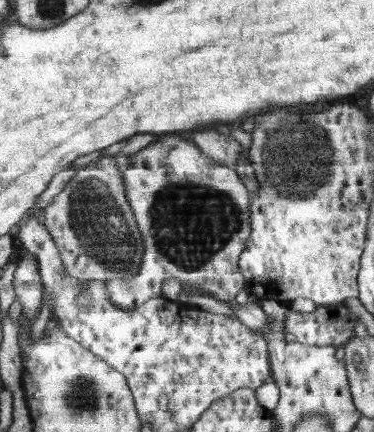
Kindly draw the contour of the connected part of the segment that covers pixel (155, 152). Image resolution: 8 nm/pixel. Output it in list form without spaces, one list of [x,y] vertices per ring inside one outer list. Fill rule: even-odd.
[[[171,133],[160,135],[159,139],[154,141],[148,148],[145,148],[138,152],[138,154],[129,157],[128,167],[123,171],[123,179],[126,183],[126,194],[129,196],[129,201],[136,213],[139,229],[143,234],[143,244],[145,245],[146,252],[143,253],[145,257],[141,262],[138,276],[122,277],[120,279],[115,278],[114,280],[106,282],[110,301],[116,303],[116,305],[120,305],[120,307],[126,309],[126,311],[132,311],[134,308],[150,300],[163,297],[162,288],[164,288],[164,282],[166,282],[168,278],[176,278],[183,286],[187,287],[191,291],[196,289],[203,290],[204,292],[213,295],[212,297],[218,301],[223,301],[227,304],[235,302],[238,294],[245,290],[247,284],[246,277],[241,271],[239,260],[241,259],[243,252],[246,250],[246,245],[248,244],[253,231],[251,221],[251,206],[253,203],[252,191],[246,186],[245,181],[242,180],[238,171],[226,165],[218,165],[213,159],[208,157],[201,148],[198,148],[196,143],[187,142],[186,138],[182,140],[182,138],[179,138],[176,134]]]

